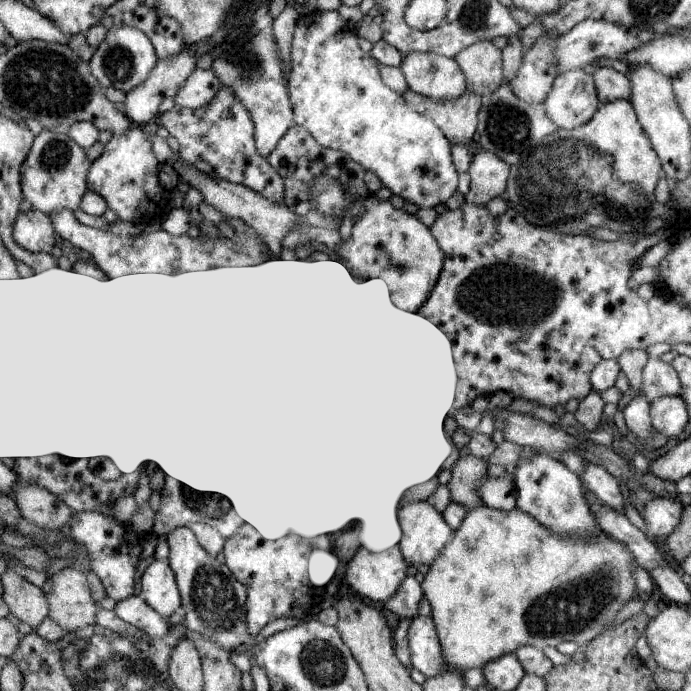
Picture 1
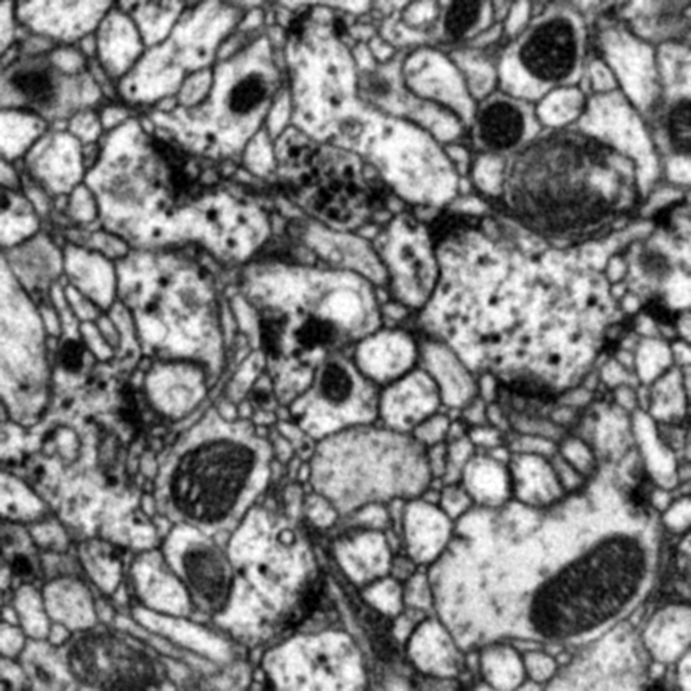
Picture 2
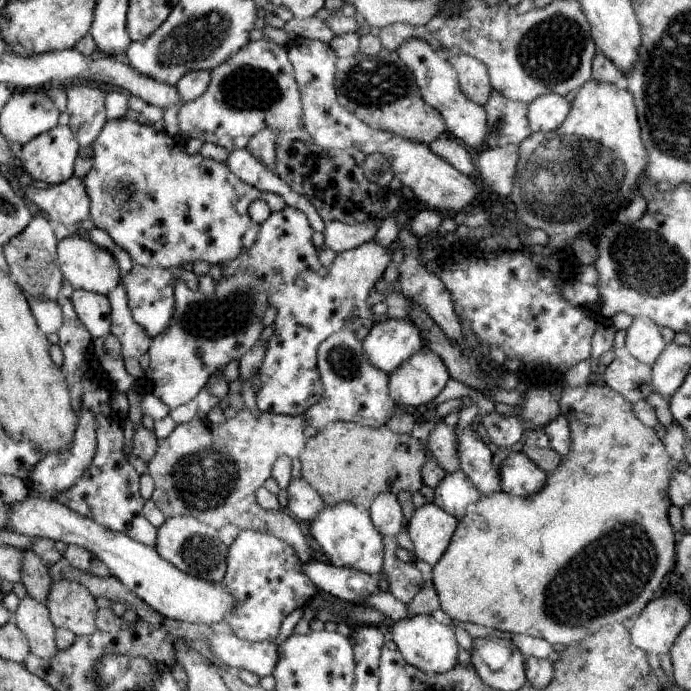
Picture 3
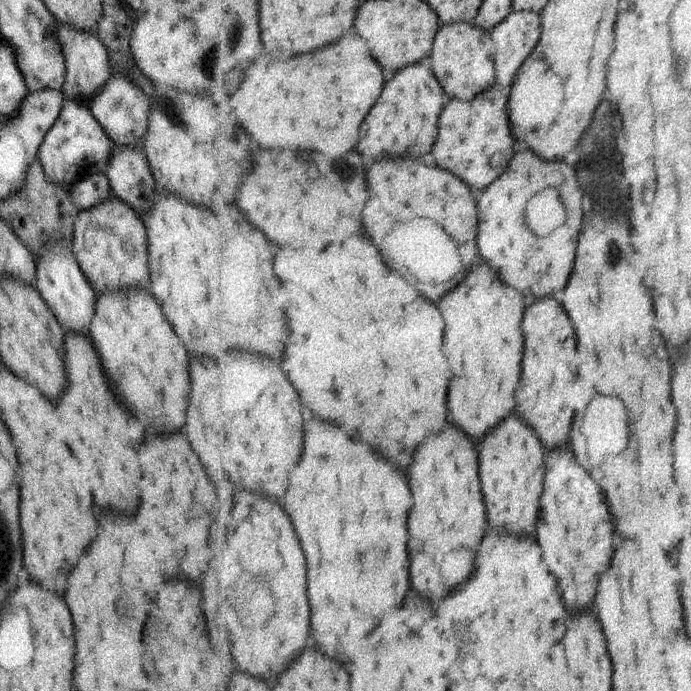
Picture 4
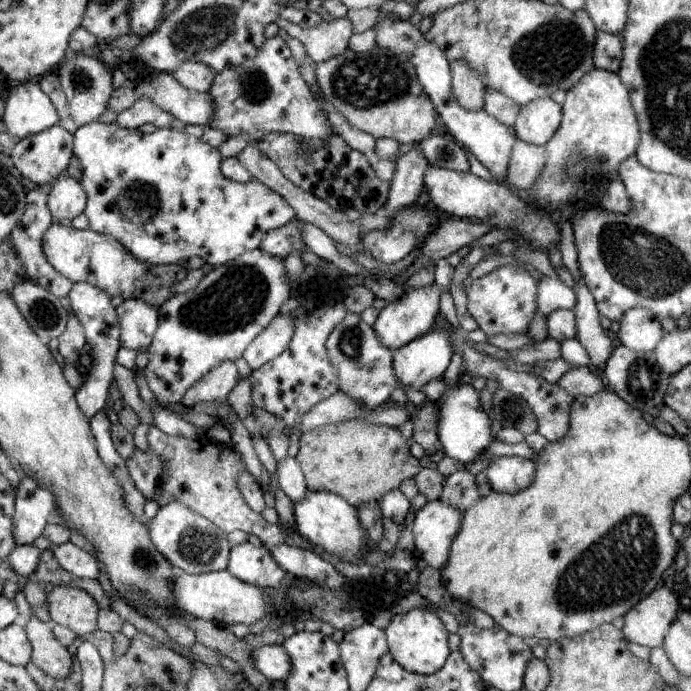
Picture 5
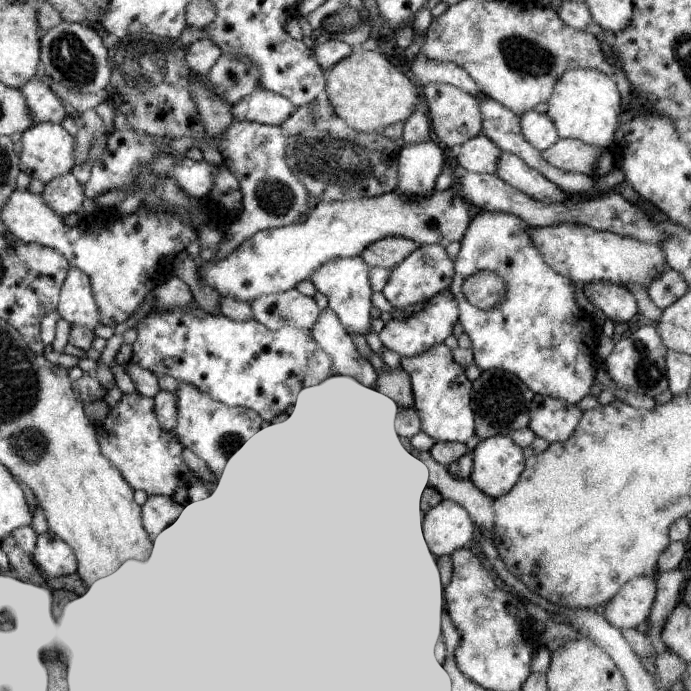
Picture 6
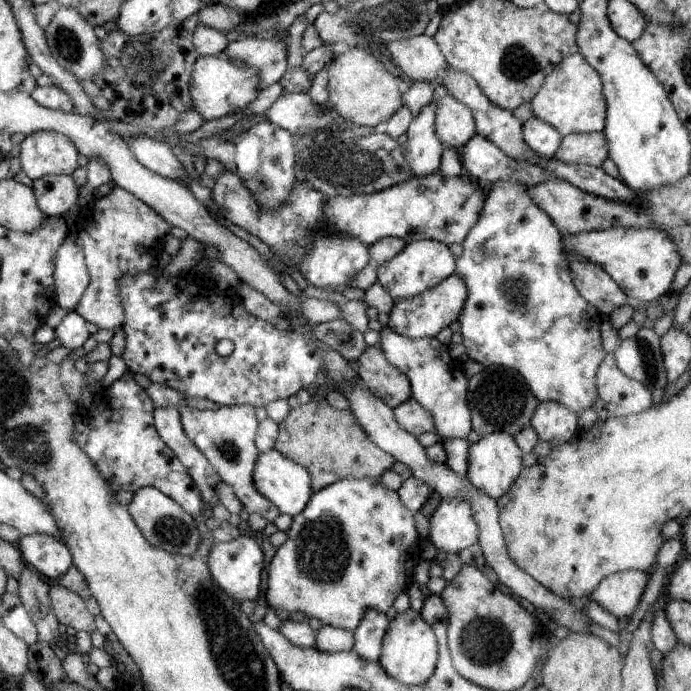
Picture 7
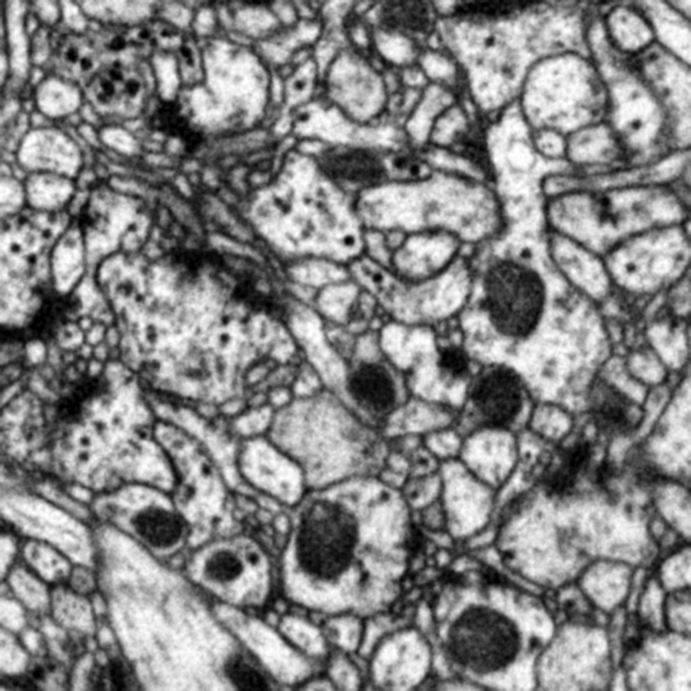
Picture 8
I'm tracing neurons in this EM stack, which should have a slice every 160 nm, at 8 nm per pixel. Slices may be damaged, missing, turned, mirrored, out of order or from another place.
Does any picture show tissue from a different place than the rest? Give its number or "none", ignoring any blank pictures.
4

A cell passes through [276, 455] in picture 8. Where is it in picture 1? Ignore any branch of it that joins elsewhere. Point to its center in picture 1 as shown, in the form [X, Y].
[377, 572]

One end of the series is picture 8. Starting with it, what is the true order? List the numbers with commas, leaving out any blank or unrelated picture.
8, 7, 6, 5, 3, 2, 1

